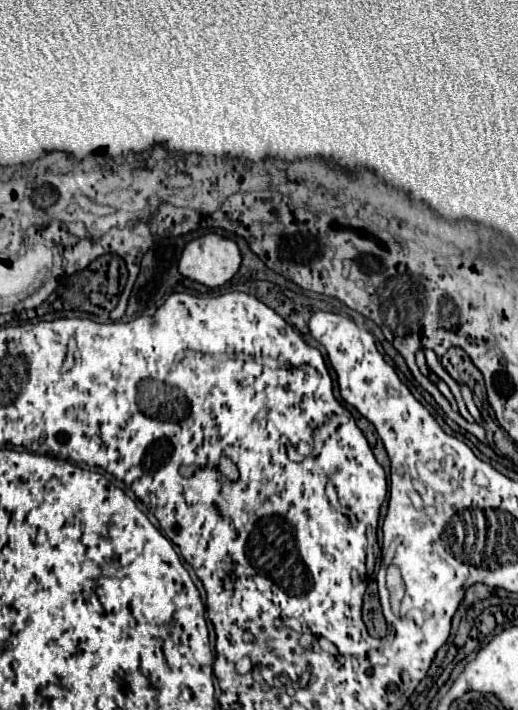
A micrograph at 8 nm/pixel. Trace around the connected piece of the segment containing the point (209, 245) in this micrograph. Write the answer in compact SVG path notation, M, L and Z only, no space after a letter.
M209 233L185 245L179 261L179 271L187 279L205 287L219 287L237 273L239 265L241 253L237 243Z

